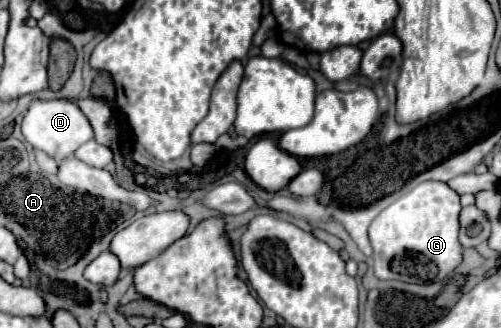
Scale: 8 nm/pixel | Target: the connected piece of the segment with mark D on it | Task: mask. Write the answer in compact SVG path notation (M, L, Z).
M33 99L29 103L29 109L23 117L23 137L37 149L45 151L53 159L61 161L75 153L79 145L89 141L93 137L93 129L79 109L79 105L71 99Z

